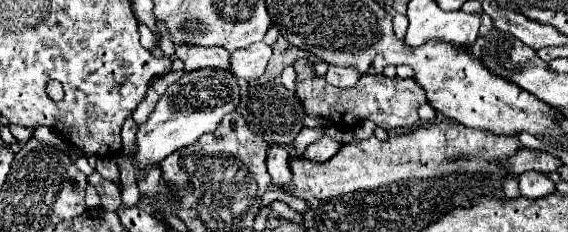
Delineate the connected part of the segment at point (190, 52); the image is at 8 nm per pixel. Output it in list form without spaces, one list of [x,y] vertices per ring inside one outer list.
[[[178,45],[176,57],[184,63],[184,73],[192,73],[196,69],[214,67],[230,71],[230,53],[222,47],[194,47],[194,45]]]

